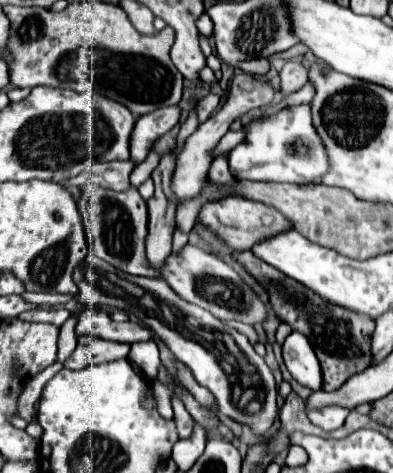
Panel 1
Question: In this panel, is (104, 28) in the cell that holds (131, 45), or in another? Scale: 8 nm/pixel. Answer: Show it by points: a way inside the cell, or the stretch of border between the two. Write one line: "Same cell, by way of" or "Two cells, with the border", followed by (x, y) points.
Same cell, by way of (112, 44)

